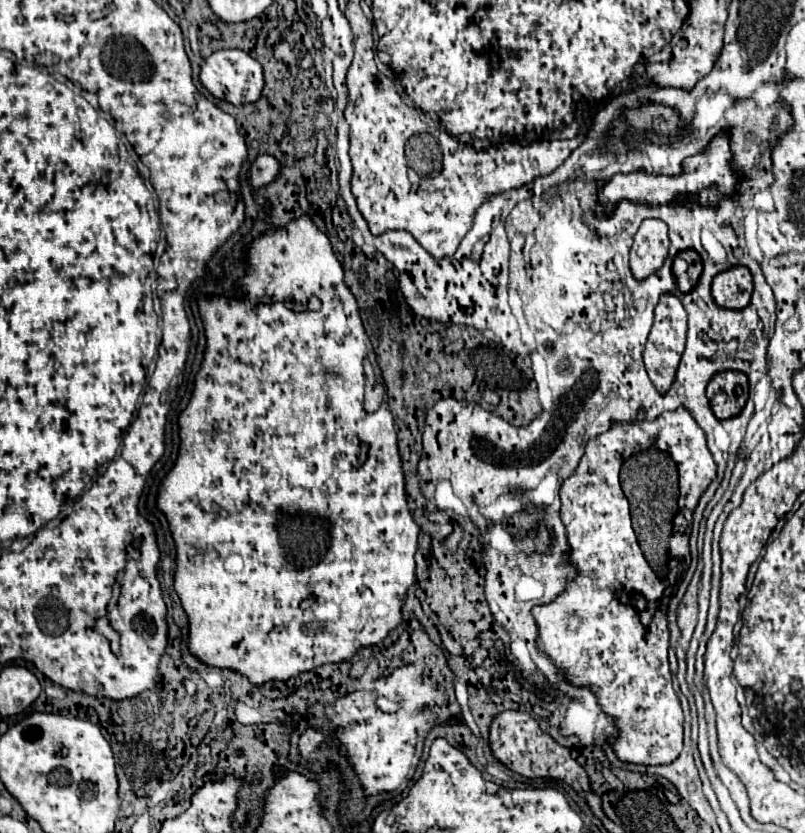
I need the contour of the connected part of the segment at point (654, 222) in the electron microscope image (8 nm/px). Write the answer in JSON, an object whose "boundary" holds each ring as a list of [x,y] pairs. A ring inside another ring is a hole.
{"boundary":[[[644,219],[630,249],[630,267],[634,277],[642,279],[658,271],[668,257],[668,247],[670,241],[666,223],[660,219]]]}

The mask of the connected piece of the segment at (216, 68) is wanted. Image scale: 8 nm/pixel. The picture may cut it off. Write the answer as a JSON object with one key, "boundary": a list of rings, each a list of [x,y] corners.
{"boundary":[[[220,49],[214,51],[206,63],[202,65],[200,71],[200,83],[218,99],[226,99],[232,105],[246,105],[254,103],[260,99],[262,89],[264,89],[264,75],[262,75],[262,65],[250,57],[242,49]]]}

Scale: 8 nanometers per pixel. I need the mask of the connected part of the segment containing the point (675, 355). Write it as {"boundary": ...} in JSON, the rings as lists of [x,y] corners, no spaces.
{"boundary":[[[664,293],[654,309],[654,325],[648,335],[648,343],[644,347],[646,371],[648,371],[654,387],[660,393],[666,393],[674,381],[674,373],[678,369],[678,361],[682,357],[684,343],[686,343],[686,311],[674,293]]]}

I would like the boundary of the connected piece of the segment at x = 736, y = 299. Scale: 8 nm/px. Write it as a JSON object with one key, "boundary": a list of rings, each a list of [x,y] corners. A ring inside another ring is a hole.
{"boundary":[[[734,265],[718,273],[712,281],[712,295],[720,307],[744,309],[752,295],[752,275],[748,267]]]}

